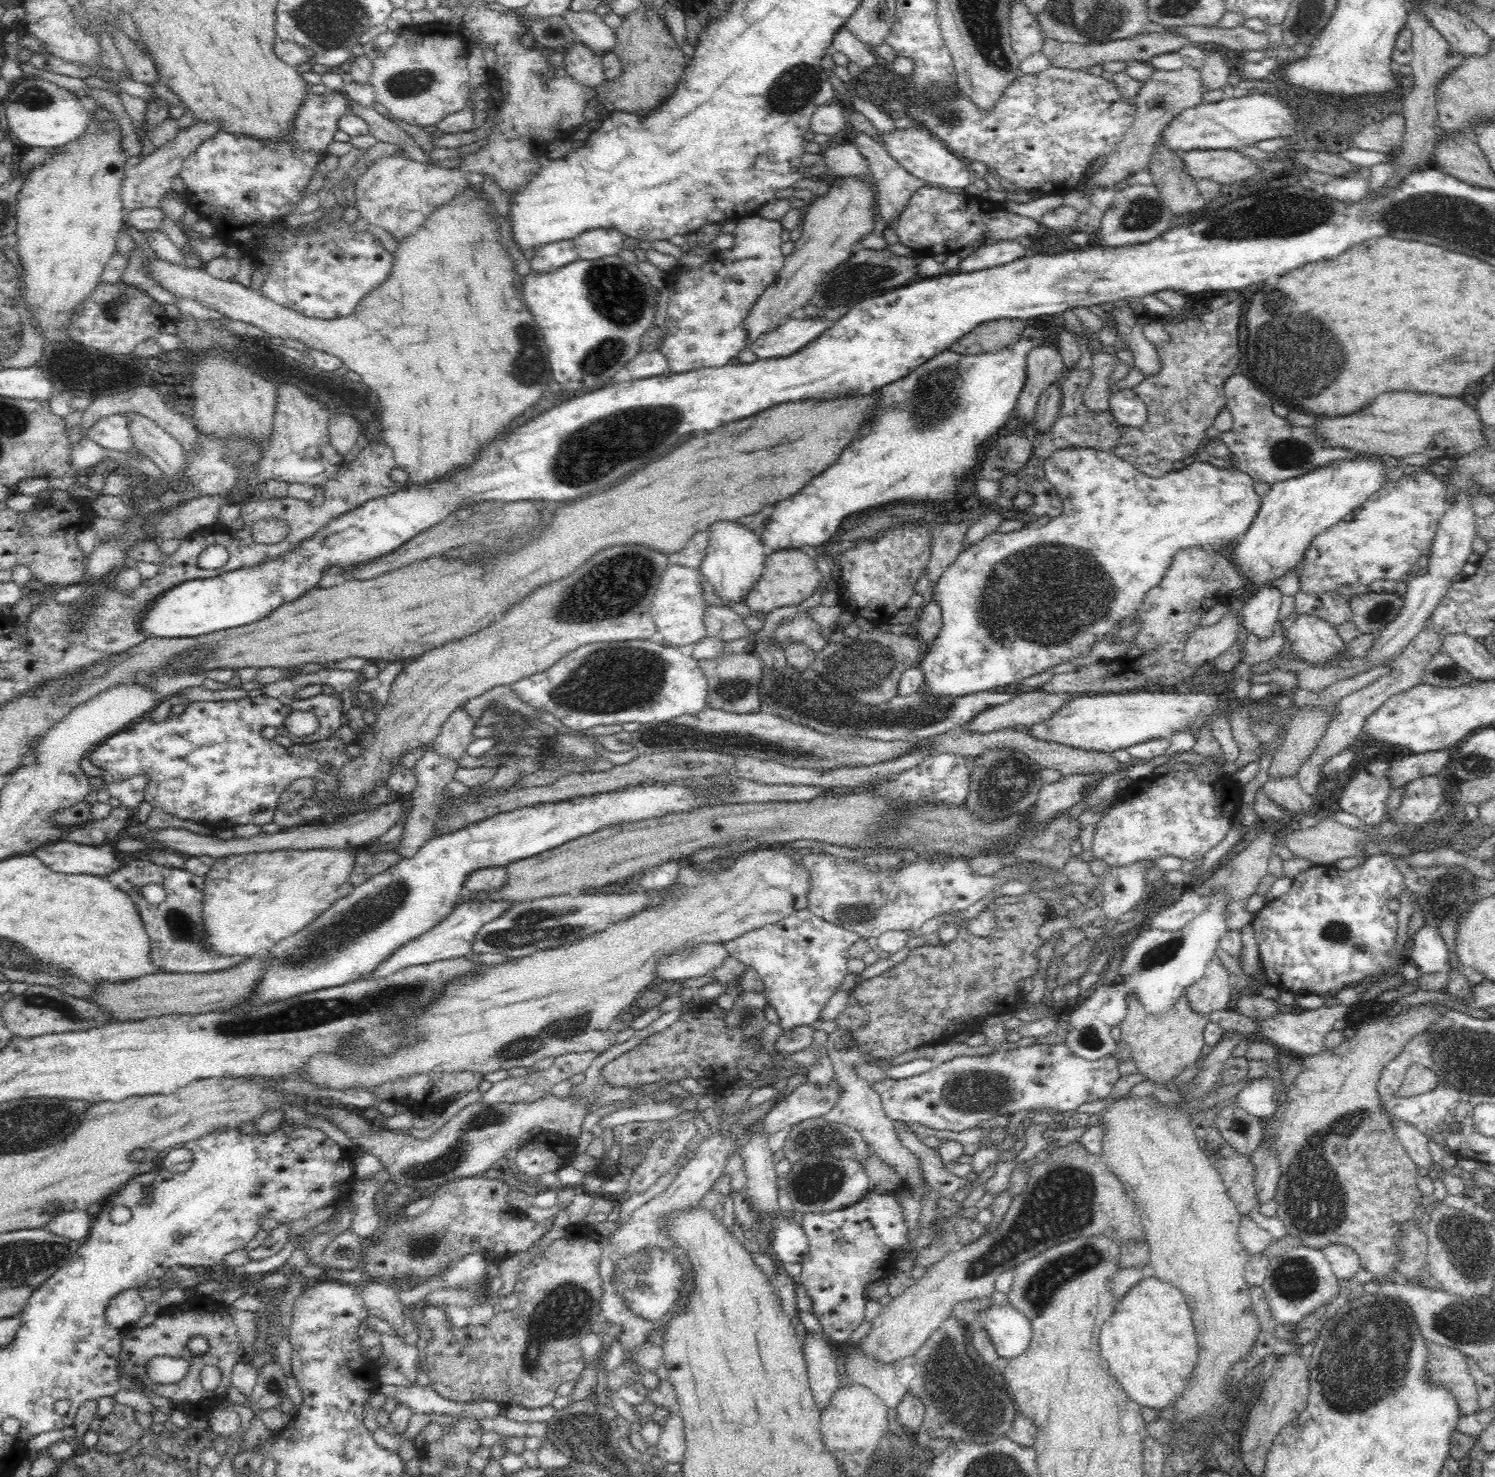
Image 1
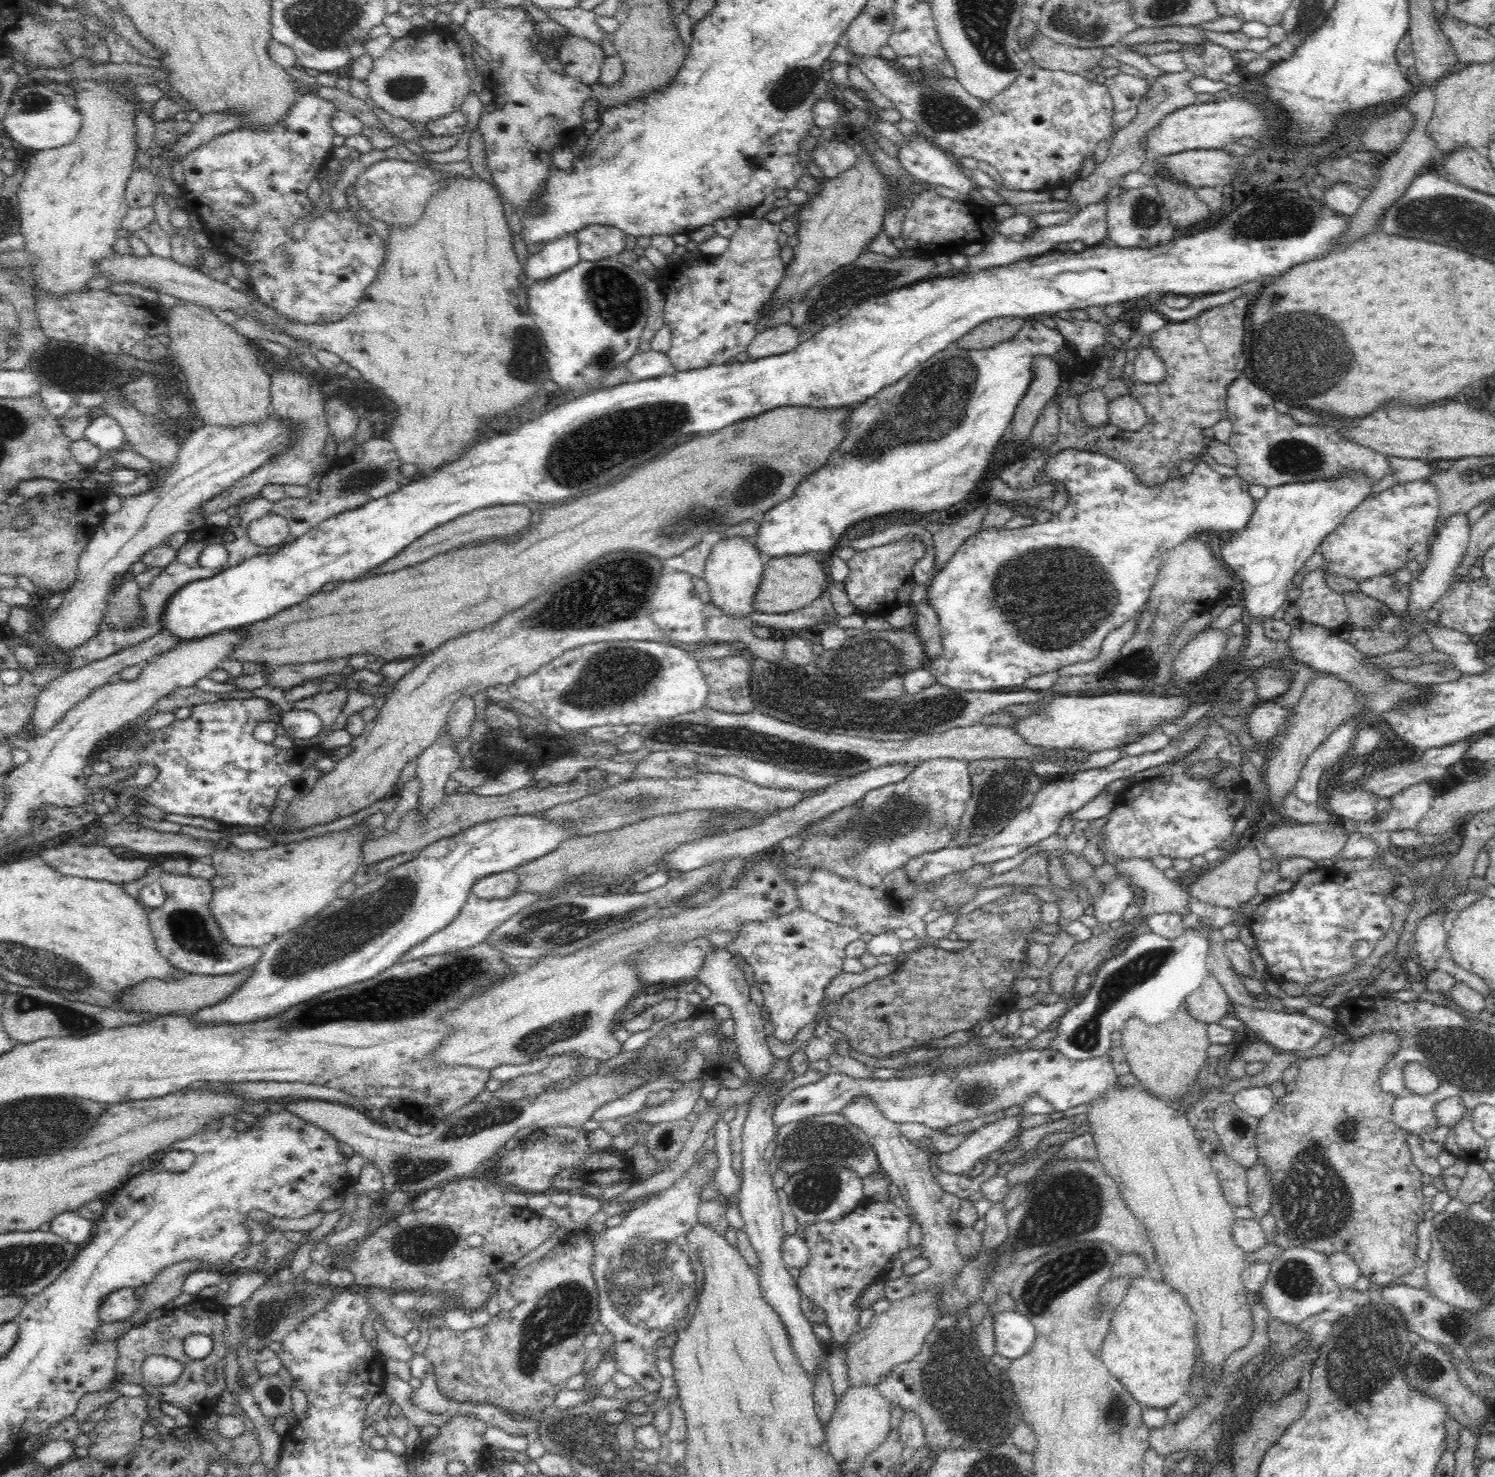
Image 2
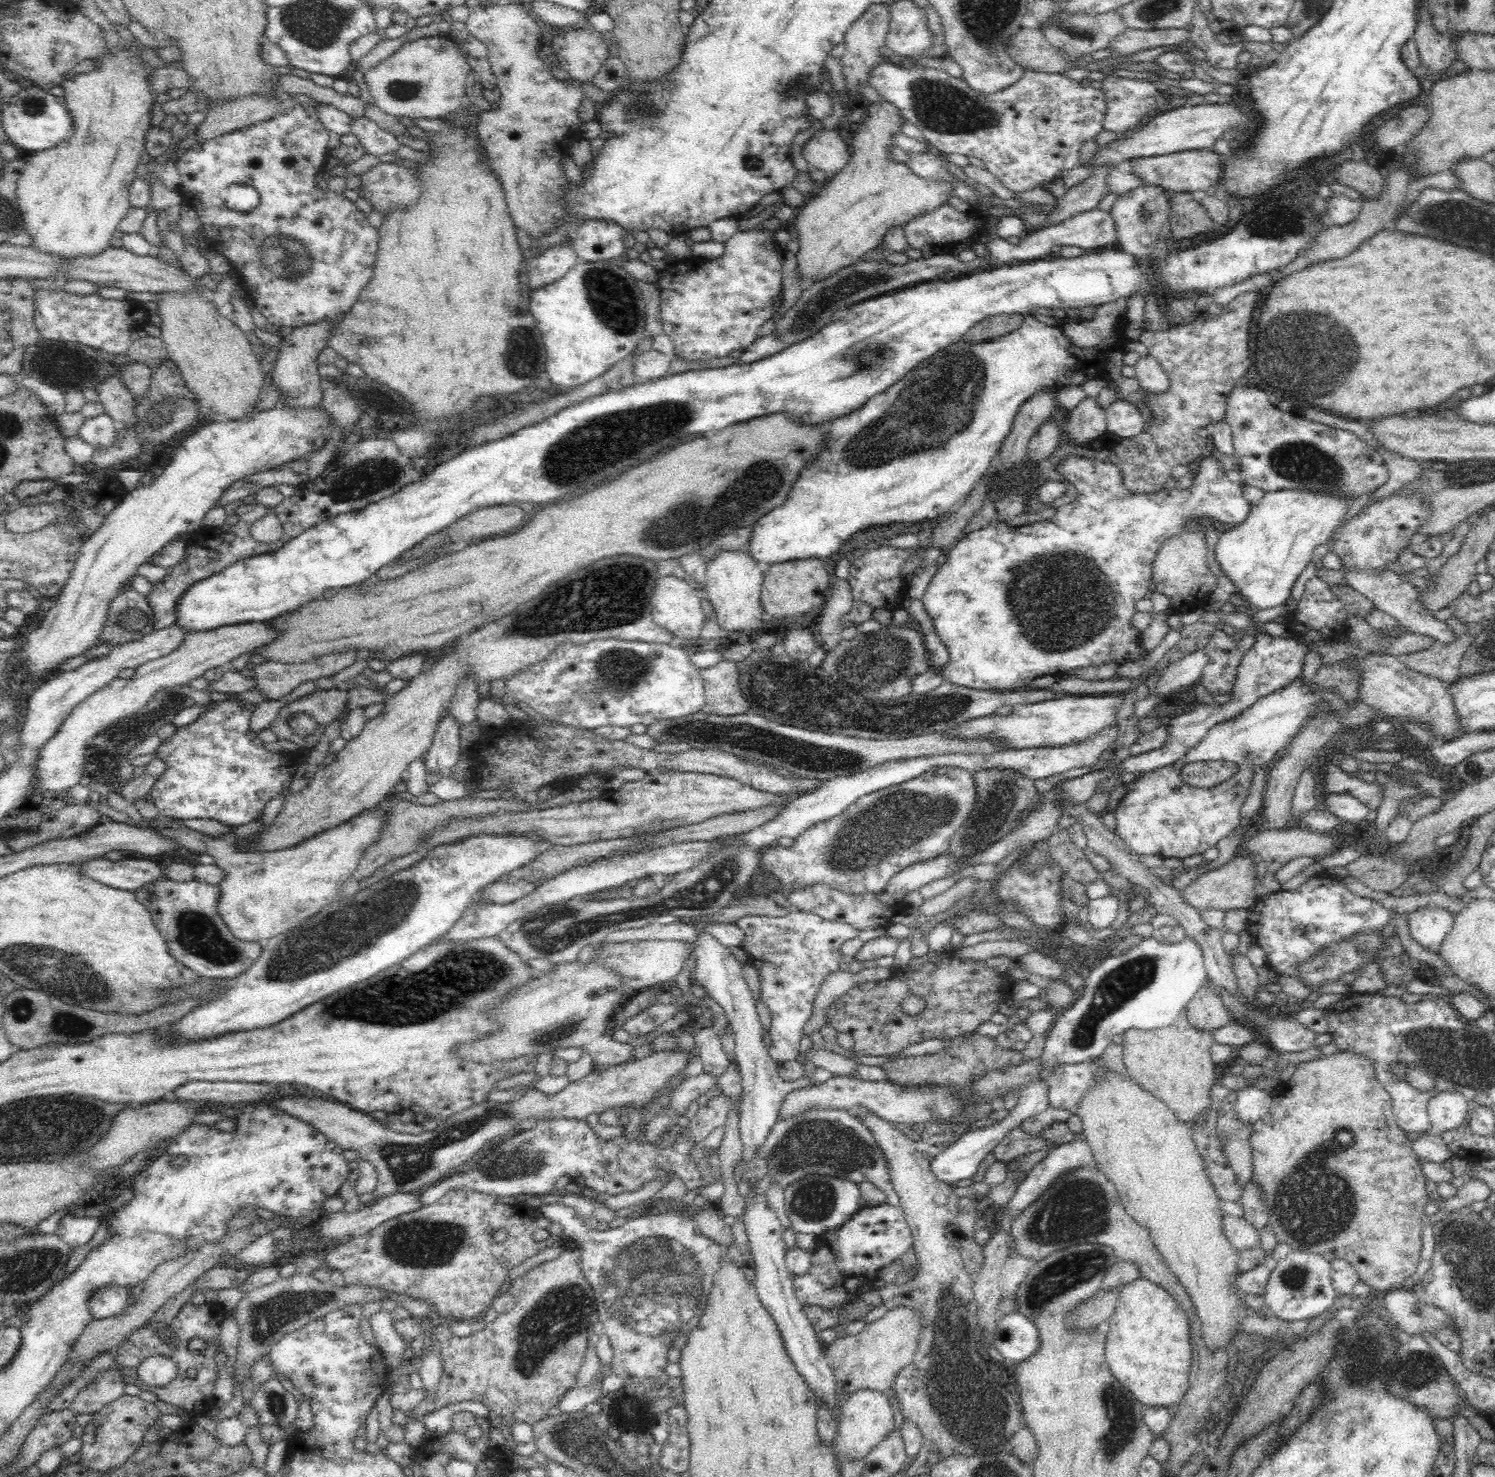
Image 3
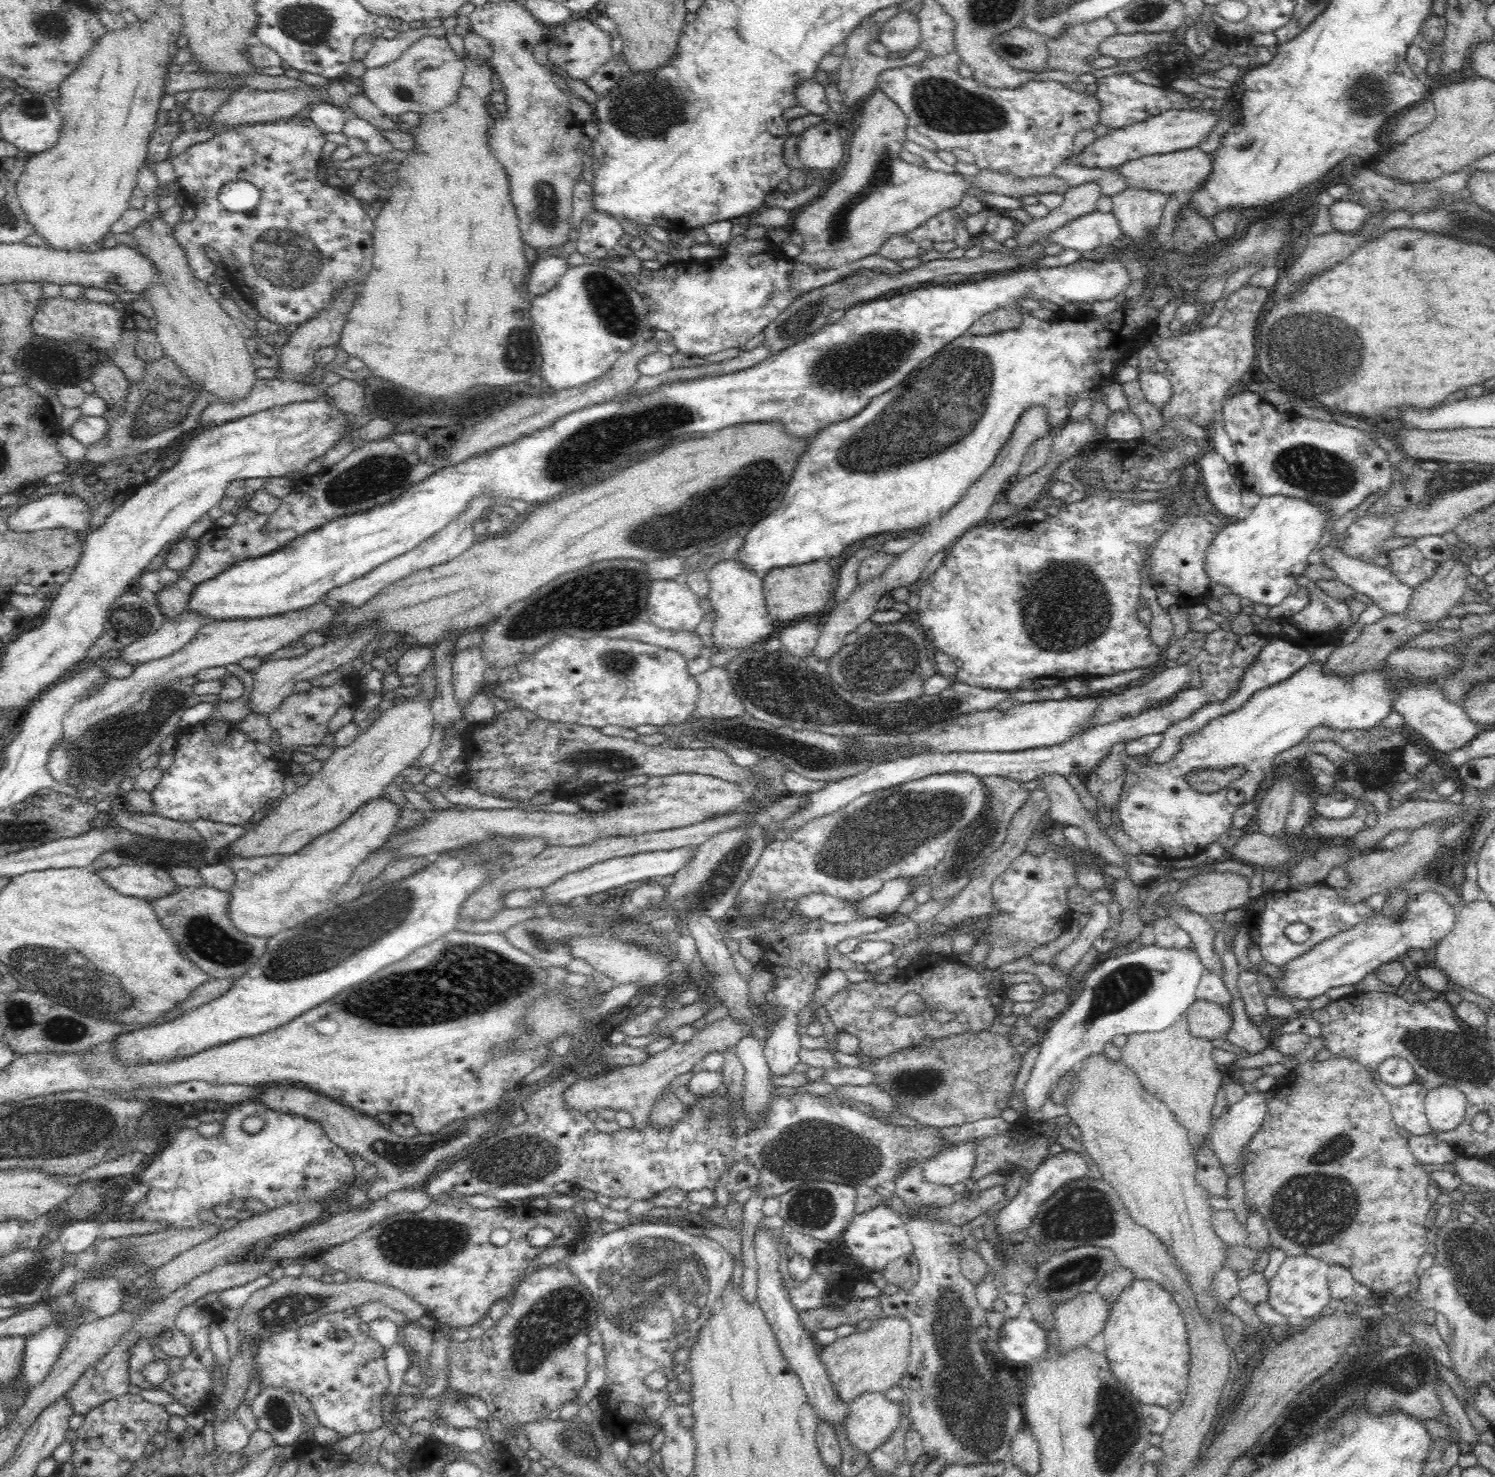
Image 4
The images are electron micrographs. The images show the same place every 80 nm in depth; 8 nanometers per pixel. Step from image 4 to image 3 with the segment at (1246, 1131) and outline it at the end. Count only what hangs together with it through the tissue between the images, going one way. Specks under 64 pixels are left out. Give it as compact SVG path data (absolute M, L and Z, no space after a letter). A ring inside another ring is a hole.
M1246 1087L1237 1092L1236 1111L1243 1122L1256 1122L1266 1115L1271 1108L1273 1091Z

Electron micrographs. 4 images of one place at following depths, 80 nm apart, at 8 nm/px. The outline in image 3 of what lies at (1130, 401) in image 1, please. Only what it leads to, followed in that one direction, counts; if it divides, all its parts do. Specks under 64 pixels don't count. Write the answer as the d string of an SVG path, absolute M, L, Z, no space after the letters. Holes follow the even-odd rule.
M1119 398L1105 409L1107 432L1118 438L1130 438L1144 430L1147 420L1140 409L1131 402Z

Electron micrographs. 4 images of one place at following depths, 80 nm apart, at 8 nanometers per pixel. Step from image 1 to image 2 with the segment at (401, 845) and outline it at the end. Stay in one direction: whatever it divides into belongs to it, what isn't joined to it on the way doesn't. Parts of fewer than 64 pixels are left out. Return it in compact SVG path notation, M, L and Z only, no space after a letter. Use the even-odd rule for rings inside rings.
M444 728L436 742L424 749L415 762L416 777L422 783L416 809L425 817L443 801L446 782L451 779L452 772L460 768L461 759Z

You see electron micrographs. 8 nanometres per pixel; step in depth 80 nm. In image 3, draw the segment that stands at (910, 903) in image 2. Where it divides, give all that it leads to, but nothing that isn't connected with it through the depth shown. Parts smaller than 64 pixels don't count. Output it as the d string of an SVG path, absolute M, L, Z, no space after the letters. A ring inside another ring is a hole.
M823 882L810 884L806 888L798 888L789 895L790 902L794 909L810 912L824 918L824 920L846 923L853 926L856 930L880 930L884 931L893 924L904 924L910 928L914 928L911 939L911 953L913 956L924 956L930 951L929 942L926 934L920 925L916 925L916 919L920 916L920 906L909 906L903 902L889 909L877 898L879 893L864 892L864 894L852 894L851 892L842 892L839 889L832 888Z

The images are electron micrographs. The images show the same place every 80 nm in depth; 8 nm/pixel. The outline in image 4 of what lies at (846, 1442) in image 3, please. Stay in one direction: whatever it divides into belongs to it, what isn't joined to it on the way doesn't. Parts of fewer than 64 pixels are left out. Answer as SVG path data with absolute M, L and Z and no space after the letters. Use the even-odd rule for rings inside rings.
M864 1392L847 1405L846 1438L860 1452L872 1452L899 1426L901 1403L891 1402L886 1394Z

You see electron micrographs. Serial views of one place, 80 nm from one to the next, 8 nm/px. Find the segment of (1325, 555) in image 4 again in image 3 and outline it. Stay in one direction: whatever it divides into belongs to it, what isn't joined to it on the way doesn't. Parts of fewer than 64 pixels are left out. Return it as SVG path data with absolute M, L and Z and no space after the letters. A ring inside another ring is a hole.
M1389 569L1370 570L1370 572L1345 572L1344 577L1346 577L1346 581L1351 588L1369 598L1378 611L1394 617L1405 628L1405 631L1430 637L1434 639L1434 642L1442 645L1454 642L1454 639L1458 636L1446 622L1434 618L1433 614L1420 604L1419 593L1413 583L1404 582L1398 574Z

